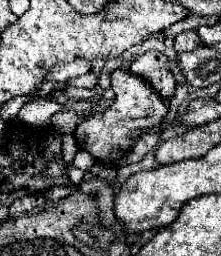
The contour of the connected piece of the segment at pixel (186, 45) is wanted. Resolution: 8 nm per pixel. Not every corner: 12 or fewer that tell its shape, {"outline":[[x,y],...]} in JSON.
{"outline":[[193,30],[175,36],[177,52],[195,50],[199,40]]}

